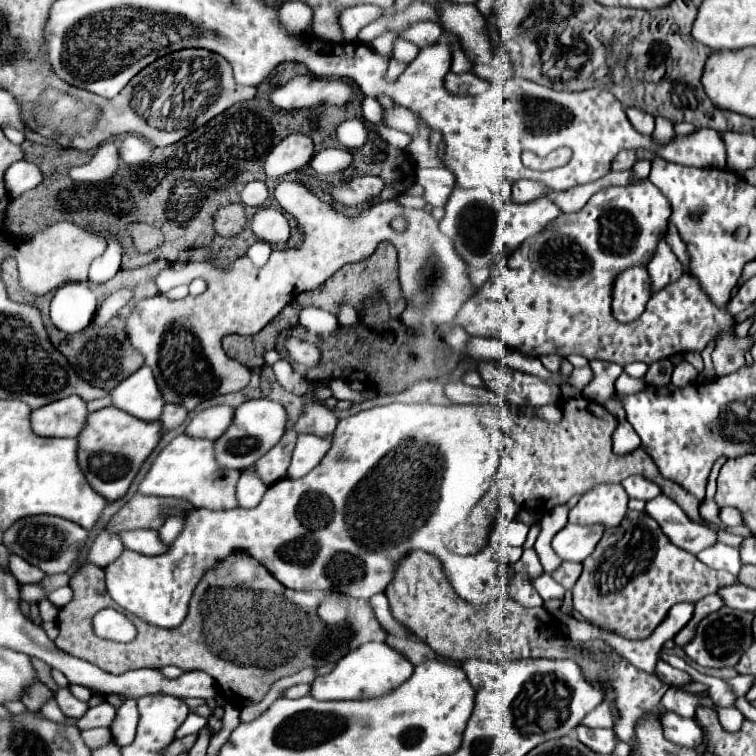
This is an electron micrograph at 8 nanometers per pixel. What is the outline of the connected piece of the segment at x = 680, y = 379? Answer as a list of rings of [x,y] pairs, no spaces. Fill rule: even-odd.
[[[682,360],[680,364],[676,364],[674,374],[672,374],[672,384],[676,386],[684,386],[684,384],[692,384],[698,377],[697,370],[686,360]]]

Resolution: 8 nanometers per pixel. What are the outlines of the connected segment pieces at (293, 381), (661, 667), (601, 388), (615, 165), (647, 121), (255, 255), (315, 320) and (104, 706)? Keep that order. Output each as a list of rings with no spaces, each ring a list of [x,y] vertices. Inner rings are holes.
[[[278,360],[274,366],[272,366],[274,374],[276,374],[276,380],[280,382],[282,388],[298,394],[298,396],[304,396],[308,392],[308,384],[304,380],[304,376],[300,376],[298,372],[294,372],[294,368],[290,366],[290,362],[286,360]]]
[[[658,658],[658,662],[656,662],[656,676],[658,676],[664,684],[670,684],[670,686],[680,686],[680,684],[690,682],[690,676],[682,676],[682,670],[672,668],[672,666],[670,666],[668,662],[664,662],[662,658]]]
[[[590,360],[590,370],[592,370],[594,378],[582,390],[582,396],[602,404],[616,392],[614,382],[622,374],[622,366],[618,366],[614,362],[606,362],[606,360]]]
[[[620,152],[614,162],[612,162],[612,170],[630,170],[634,164],[638,162],[638,152]]]
[[[628,108],[626,110],[626,116],[628,116],[628,120],[630,120],[630,124],[634,124],[634,128],[640,132],[640,134],[652,134],[652,130],[654,130],[654,118],[652,116],[648,116],[646,112],[642,112],[642,110],[636,110],[636,108]]]
[[[256,242],[256,244],[250,246],[250,250],[248,250],[246,256],[252,260],[254,266],[264,266],[264,264],[268,262],[270,252],[272,252],[270,244],[266,244],[266,242]]]
[[[302,308],[300,312],[300,324],[304,328],[308,328],[312,334],[320,334],[320,336],[328,336],[334,328],[338,328],[338,320],[322,310],[322,308]]]
[[[102,702],[102,704],[90,708],[88,714],[86,714],[82,720],[76,722],[76,726],[78,726],[80,730],[104,726],[104,724],[108,724],[108,722],[112,720],[112,716],[114,716],[114,708],[112,708],[108,702]]]

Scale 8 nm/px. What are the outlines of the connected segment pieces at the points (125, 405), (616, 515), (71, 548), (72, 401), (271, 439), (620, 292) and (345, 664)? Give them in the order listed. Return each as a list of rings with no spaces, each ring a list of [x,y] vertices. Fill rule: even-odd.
[[[142,366],[132,376],[122,380],[112,392],[112,406],[144,420],[154,422],[158,420],[164,400],[148,366]]]
[[[600,484],[580,496],[572,506],[568,520],[576,524],[608,524],[618,526],[628,512],[628,494],[622,484]]]
[[[28,516],[18,520],[12,528],[4,532],[4,546],[8,546],[12,554],[22,556],[26,562],[42,568],[46,574],[52,576],[66,572],[76,562],[86,536],[88,532],[70,520],[56,516]]]
[[[68,396],[32,410],[30,424],[38,436],[76,438],[86,422],[86,402],[78,396]]]
[[[246,400],[240,404],[236,410],[236,416],[232,424],[228,426],[228,432],[220,436],[220,440],[214,440],[216,444],[216,462],[222,468],[232,468],[232,470],[244,470],[250,464],[254,464],[260,456],[264,456],[284,434],[286,430],[286,410],[282,404],[274,400]]]
[[[634,266],[624,270],[614,282],[614,300],[612,314],[618,322],[636,320],[648,302],[650,282],[644,266]]]
[[[368,642],[356,650],[350,650],[344,658],[338,660],[336,668],[328,674],[316,676],[310,688],[310,696],[316,700],[358,700],[358,698],[374,698],[384,696],[398,684],[402,684],[414,666],[396,650],[392,650],[384,642]]]

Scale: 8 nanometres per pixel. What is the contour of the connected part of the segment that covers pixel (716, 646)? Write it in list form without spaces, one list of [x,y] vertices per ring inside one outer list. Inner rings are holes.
[[[722,606],[720,610],[708,614],[706,618],[700,620],[692,642],[684,646],[686,656],[698,662],[700,666],[708,666],[708,668],[734,666],[740,660],[740,656],[752,646],[752,618],[754,618],[752,612],[732,610],[728,606]]]

